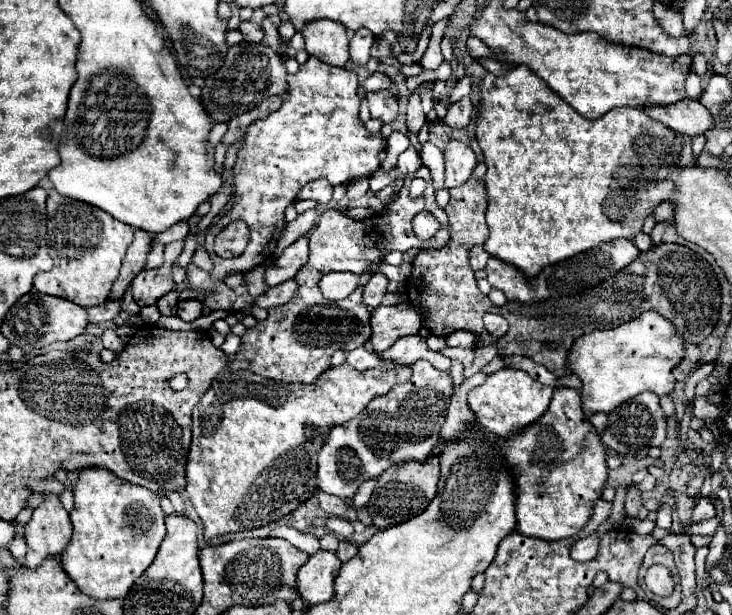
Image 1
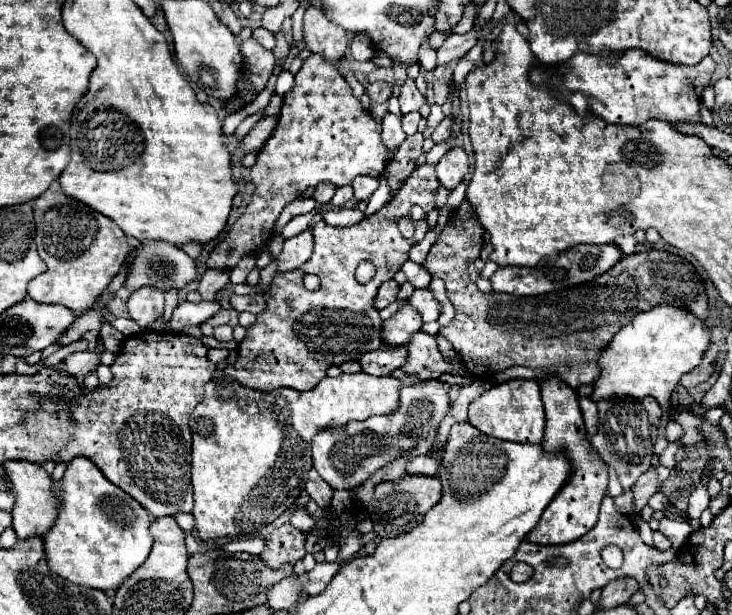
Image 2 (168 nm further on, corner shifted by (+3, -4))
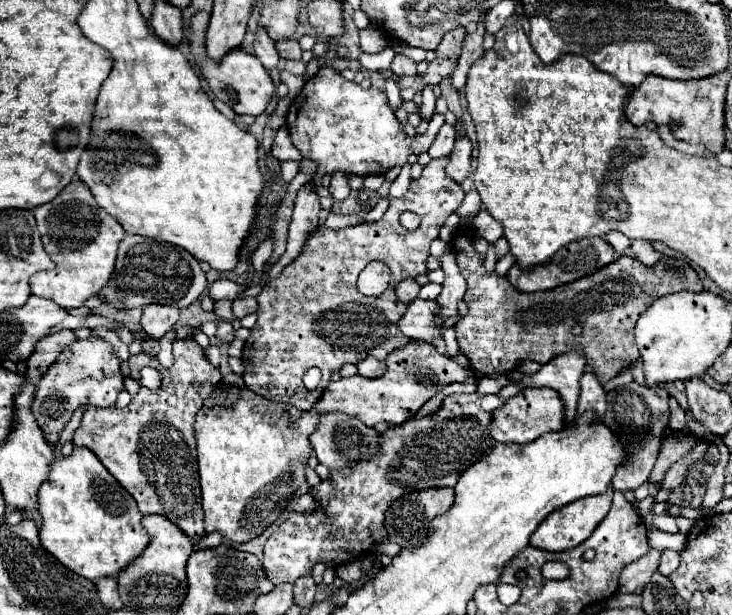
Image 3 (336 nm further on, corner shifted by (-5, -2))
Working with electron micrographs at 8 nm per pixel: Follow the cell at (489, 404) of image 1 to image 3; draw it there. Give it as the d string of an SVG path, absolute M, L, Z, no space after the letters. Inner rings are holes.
M526 388L518 396L506 400L502 408L494 412L490 430L492 438L500 444L528 444L546 432L558 432L564 428L564 402L552 388Z

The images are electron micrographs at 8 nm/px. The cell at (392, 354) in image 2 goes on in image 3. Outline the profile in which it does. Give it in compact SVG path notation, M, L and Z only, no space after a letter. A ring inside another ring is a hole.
M366 358L358 362L356 368L358 368L358 376L366 376L366 378L380 378L386 372L386 364L376 358Z

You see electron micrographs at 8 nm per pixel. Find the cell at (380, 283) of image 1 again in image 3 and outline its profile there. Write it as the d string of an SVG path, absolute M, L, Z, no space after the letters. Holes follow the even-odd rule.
M406 278L406 280L402 280L402 282L396 286L396 296L398 296L398 300L402 300L402 302L406 302L406 304L410 304L412 300L416 300L416 298L418 298L418 292L420 292L420 284L418 284L416 280L412 280L412 278Z

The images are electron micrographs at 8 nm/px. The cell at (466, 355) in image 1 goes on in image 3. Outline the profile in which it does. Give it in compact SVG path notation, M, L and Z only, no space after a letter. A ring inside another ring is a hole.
M416 298L414 302L408 304L408 310L402 316L402 320L398 322L398 326L404 336L430 342L430 344L434 344L439 353L443 354L446 351L446 345L440 334L442 322L436 320L438 310L440 310L440 306L436 300Z

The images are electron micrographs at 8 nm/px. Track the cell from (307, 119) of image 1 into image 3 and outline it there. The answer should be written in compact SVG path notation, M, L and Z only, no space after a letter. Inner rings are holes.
M320 68L316 76L312 76L304 88L300 90L300 94L294 98L294 102L290 104L288 110L288 130L290 130L290 138L292 144L300 150L300 154L304 158L310 158L314 162L318 162L318 172L314 176L314 180L320 180L326 174L332 174L336 170L344 172L344 174L358 174L358 176L370 176L370 174L386 174L390 168L394 166L404 166L408 162L410 154L422 154L428 152L428 148L432 146L438 130L444 124L444 116L442 114L434 114L434 118L430 120L430 126L424 134L416 134L414 138L410 138L402 128L400 122L396 120L386 92L378 90L378 88L360 88L360 84L350 82L346 78L340 76L340 72L332 70L332 68Z

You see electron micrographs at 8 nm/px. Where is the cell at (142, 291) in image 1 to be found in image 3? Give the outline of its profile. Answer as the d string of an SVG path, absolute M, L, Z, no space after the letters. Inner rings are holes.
M160 304L144 306L142 330L146 332L148 338L160 340L168 330L174 328L176 322L178 322L178 310L176 308L160 306Z

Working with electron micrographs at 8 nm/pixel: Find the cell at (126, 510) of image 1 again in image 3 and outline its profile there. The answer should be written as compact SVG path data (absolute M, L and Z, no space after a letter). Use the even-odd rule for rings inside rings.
M76 446L70 456L56 458L50 464L48 480L38 490L38 514L42 520L38 534L42 546L66 568L88 580L116 576L124 566L128 566L136 556L140 556L150 542L148 532L140 524L142 514L134 498L114 480L114 476L104 468L104 464L88 448L82 446Z

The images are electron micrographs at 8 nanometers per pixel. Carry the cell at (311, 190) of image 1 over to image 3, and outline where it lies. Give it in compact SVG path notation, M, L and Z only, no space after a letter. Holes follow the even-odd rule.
M334 172L330 186L328 186L330 194L334 200L344 200L350 196L350 186L348 186L348 176L342 172Z

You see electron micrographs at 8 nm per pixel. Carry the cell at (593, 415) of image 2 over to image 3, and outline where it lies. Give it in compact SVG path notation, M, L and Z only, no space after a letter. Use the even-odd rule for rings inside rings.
M584 372L580 378L580 398L578 398L578 412L586 412L588 408L594 408L598 416L606 410L606 390L598 382L598 378L592 372Z

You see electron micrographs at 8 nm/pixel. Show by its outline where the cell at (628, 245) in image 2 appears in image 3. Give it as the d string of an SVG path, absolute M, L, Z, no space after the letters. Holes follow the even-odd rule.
M610 230L610 232L606 234L606 242L608 242L618 254L622 254L624 250L630 248L630 238L626 238L622 232L616 232L616 230Z

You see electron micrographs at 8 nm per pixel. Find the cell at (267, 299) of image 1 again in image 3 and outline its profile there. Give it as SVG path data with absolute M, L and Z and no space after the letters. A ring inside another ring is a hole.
M236 298L232 302L232 310L234 310L236 318L244 318L258 310L258 302L256 302L256 298Z

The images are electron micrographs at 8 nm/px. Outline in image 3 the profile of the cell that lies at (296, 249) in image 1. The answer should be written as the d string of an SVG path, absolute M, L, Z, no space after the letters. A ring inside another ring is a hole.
M300 188L296 202L294 202L292 220L288 226L288 248L286 248L284 256L270 268L269 275L265 280L266 284L277 278L286 264L290 264L294 258L298 258L298 254L302 252L302 246L308 240L310 230L314 230L318 226L318 212L320 212L318 194L314 190Z

